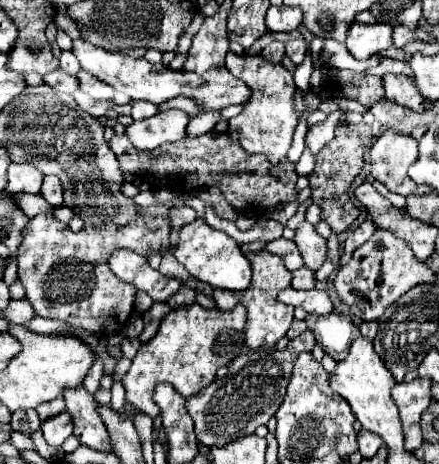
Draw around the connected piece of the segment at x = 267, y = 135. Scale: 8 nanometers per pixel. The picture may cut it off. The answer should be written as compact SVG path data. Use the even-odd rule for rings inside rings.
M228 53L226 57L226 67L228 71L248 83L252 87L252 97L246 103L244 111L236 117L230 119L228 133L232 139L238 139L242 149L248 153L262 153L268 157L270 163L278 163L280 159L286 157L290 145L292 145L292 135L298 125L296 117L296 105L294 105L294 93L296 85L292 79L292 73L284 69L282 63L270 63L262 59L262 55L234 55Z

